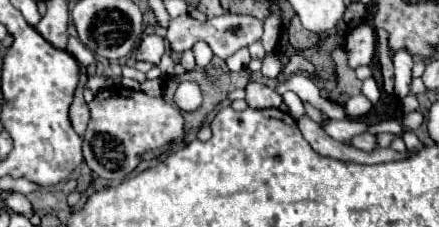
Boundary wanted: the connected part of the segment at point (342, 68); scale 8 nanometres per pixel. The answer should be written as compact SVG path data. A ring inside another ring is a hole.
M335 49L331 55L333 55L333 61L337 65L337 89L331 93L325 91L323 97L329 101L335 101L337 105L345 105L351 97L361 93L361 81L357 79L355 71L349 67L345 49Z

